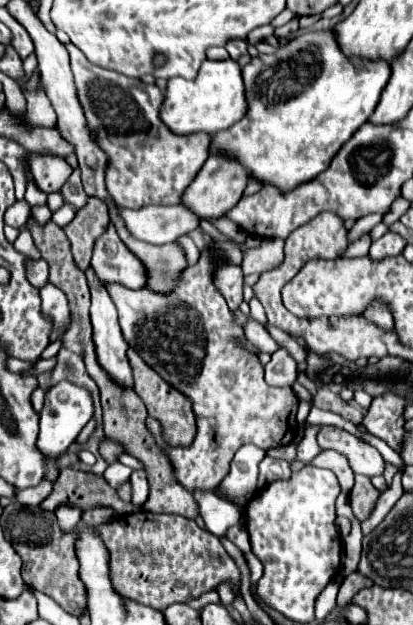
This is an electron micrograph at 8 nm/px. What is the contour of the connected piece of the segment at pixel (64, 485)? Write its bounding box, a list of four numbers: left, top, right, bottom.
[40,469,128,515]

